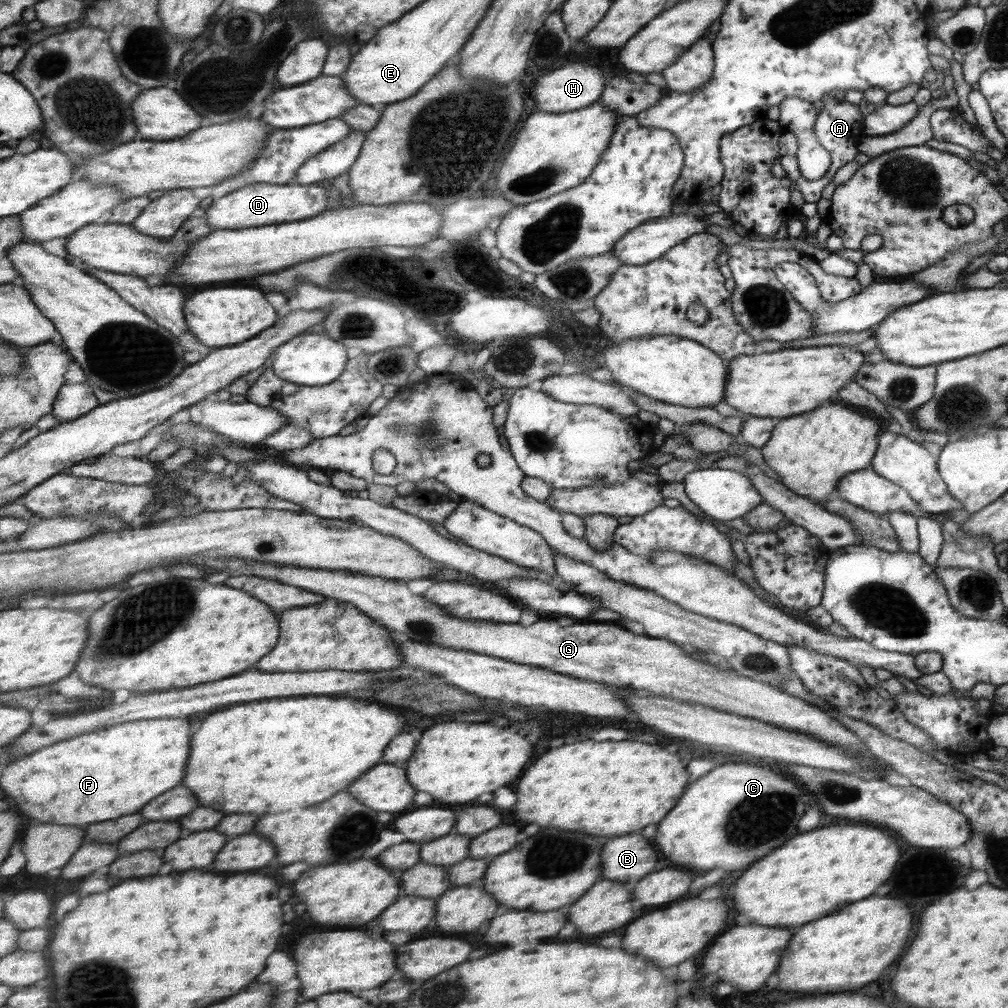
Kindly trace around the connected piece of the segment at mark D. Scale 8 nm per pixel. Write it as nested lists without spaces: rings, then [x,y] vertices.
[[[289,182],[282,185],[249,183],[223,198],[206,204],[209,224],[216,229],[241,230],[245,228],[272,226],[300,222],[315,218],[329,208],[329,194],[324,187],[300,185]]]

